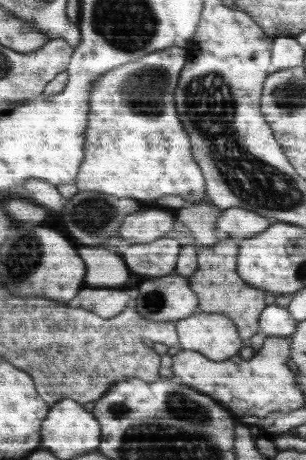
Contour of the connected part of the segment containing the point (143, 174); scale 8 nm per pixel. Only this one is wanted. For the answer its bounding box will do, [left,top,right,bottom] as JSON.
[74,46,205,206]

